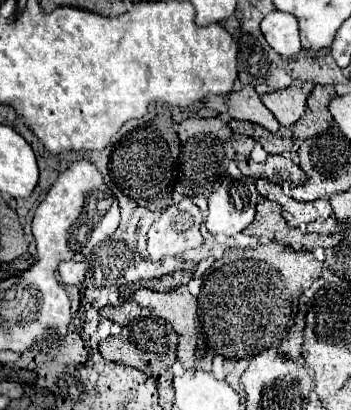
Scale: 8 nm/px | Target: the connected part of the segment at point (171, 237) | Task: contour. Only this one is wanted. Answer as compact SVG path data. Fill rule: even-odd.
M190 198L168 206L148 230L150 258L174 256L204 242L200 228L202 210ZM190 240L190 242L188 242Z

